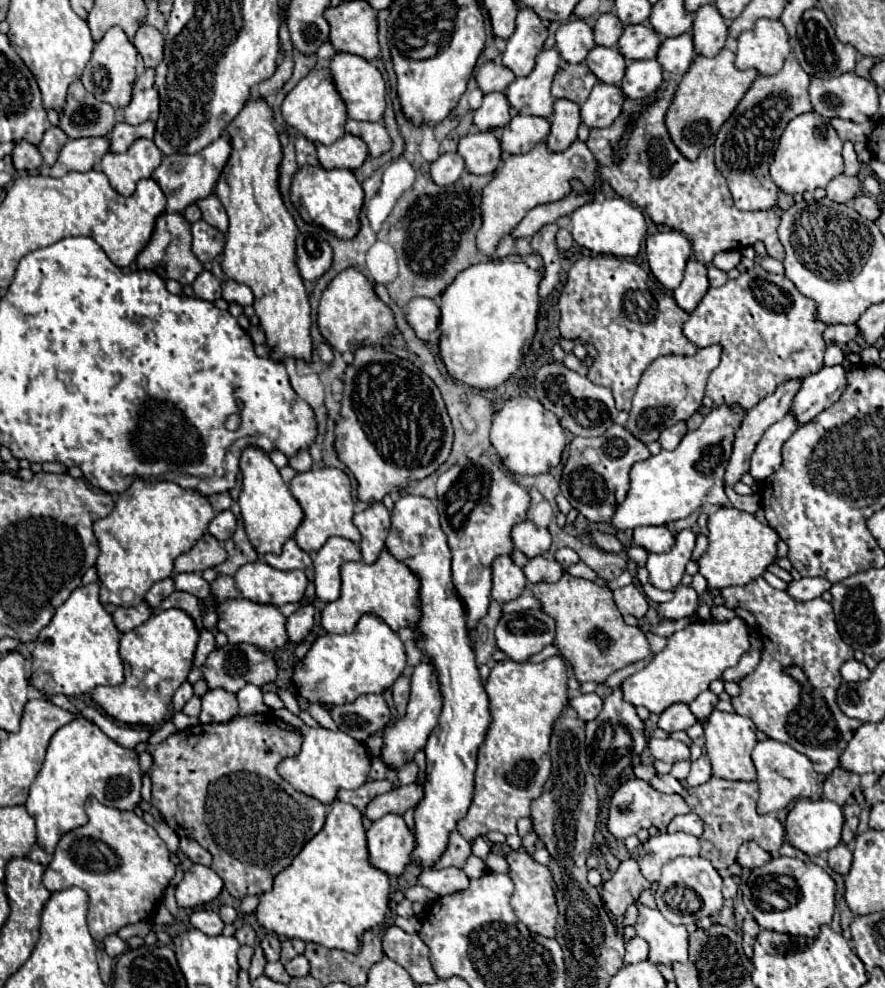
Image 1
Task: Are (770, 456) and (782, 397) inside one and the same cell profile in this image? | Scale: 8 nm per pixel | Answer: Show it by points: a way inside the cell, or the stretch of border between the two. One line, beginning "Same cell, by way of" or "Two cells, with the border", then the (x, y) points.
Two cells, with the border (749, 472), (750, 459), (758, 441), (762, 439), (762, 435), (768, 430), (768, 427), (781, 421), (790, 412)

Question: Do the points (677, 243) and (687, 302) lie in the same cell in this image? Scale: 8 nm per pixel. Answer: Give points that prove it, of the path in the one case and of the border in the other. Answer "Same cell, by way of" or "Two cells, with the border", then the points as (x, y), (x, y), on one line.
Two cells, with the border (673, 292), (674, 289), (676, 289), (676, 287), (678, 287), (678, 285), (682, 283), (686, 263), (688, 262), (688, 259), (691, 256), (693, 256)

